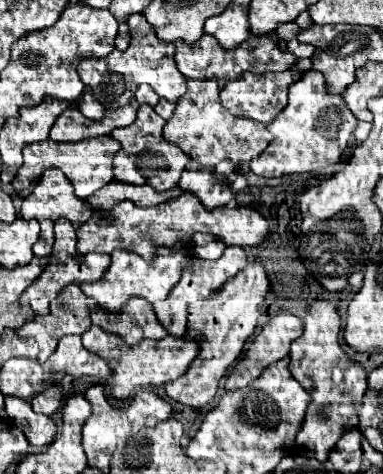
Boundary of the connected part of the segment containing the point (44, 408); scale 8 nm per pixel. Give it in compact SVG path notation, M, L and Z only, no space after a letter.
M41 393L37 397L31 399L31 407L37 413L45 413L45 415L53 415L59 407L61 407L61 397L51 397L47 393Z

